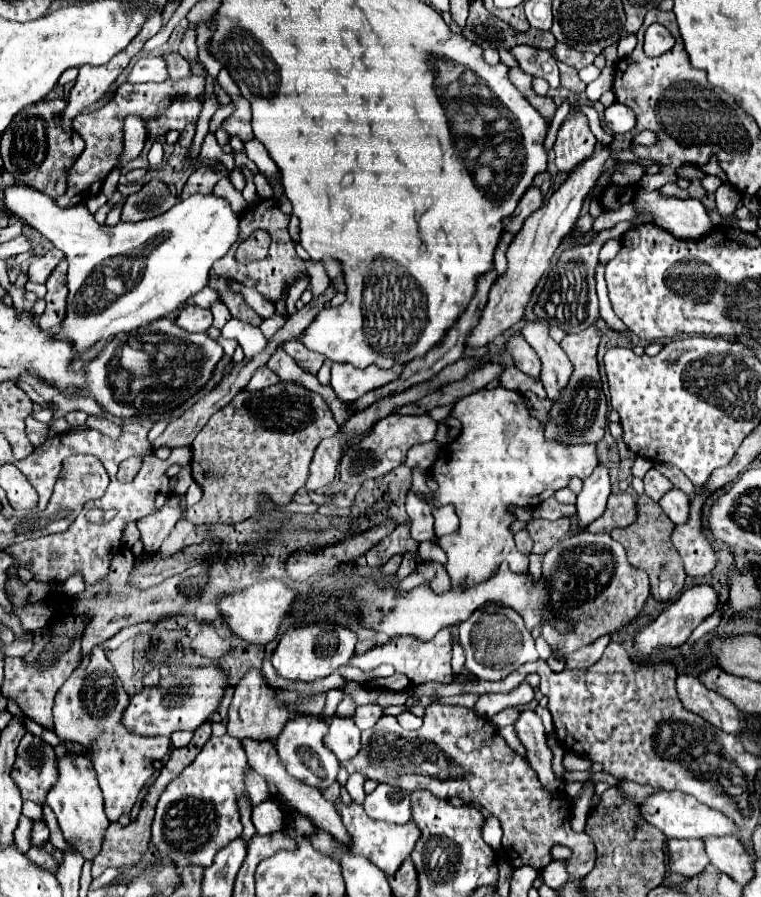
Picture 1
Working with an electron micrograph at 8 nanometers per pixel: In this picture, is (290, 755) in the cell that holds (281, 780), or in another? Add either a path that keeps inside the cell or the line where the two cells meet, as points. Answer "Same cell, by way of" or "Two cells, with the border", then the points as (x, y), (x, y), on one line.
Two cells, with the border (274, 741), (278, 758), (285, 766), (287, 773), (295, 779), (299, 779), (305, 785), (316, 787), (322, 791)

